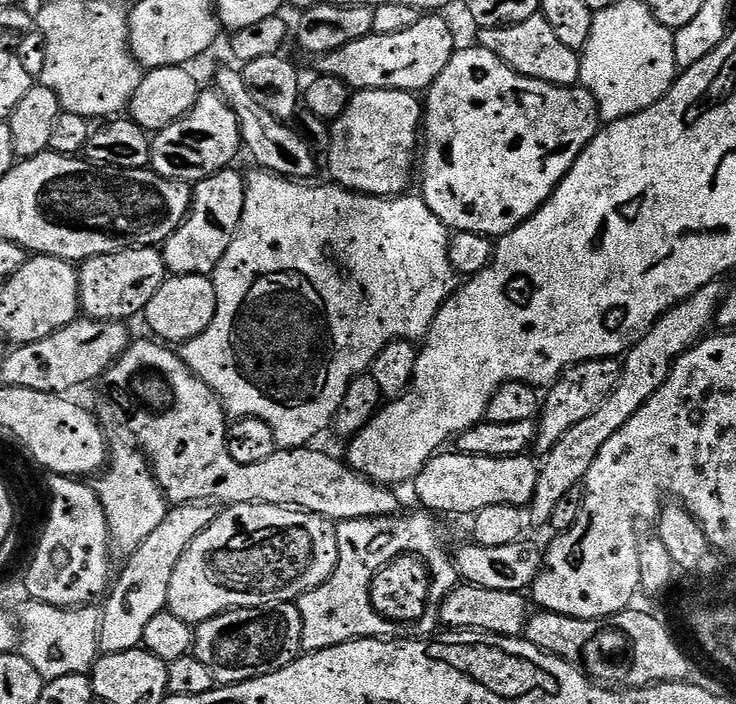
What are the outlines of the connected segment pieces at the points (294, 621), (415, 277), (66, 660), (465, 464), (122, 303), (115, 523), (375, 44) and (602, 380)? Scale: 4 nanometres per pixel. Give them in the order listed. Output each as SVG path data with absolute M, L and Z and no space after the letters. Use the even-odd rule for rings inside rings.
M295 603L278 604L267 608L231 608L229 612L220 612L206 622L195 625L192 652L210 670L217 685L241 684L266 674L274 674L290 666L301 655L302 618Z
M263 170L255 171L246 176L240 229L230 242L230 250L222 254L216 271L211 273L212 285L218 298L214 322L206 326L203 334L184 343L179 354L188 369L212 388L229 417L256 416L259 420L264 420L270 430L274 430L274 438L281 449L302 448L311 445L315 436L332 428L332 419L338 406L342 406L342 398L346 398L350 382L371 369L377 354L386 345L394 340L420 342L427 336L438 310L458 287L458 277L450 262L450 229L436 217L434 210L430 210L430 206L426 206L419 195L405 194L395 198L365 196L362 192L350 192L347 188L341 188L335 182L320 184L315 188L315 183L312 182L273 176L271 172Z
M28 602L18 612L18 624L22 631L18 636L20 655L42 674L45 681L62 678L66 674L91 673L92 665L101 655L100 622L102 612L99 607L59 608L49 604Z
M455 450L441 451L433 455L432 461L416 475L414 487L416 487L416 496L420 499L419 507L433 514L445 512L448 516L468 518L477 512L486 510L486 506L509 504L524 508L531 505L534 498L534 486L538 486L540 469L537 461L532 461L530 457L531 455L525 454L506 458L486 458L485 456L468 456L465 452Z
M159 247L127 248L114 254L102 254L83 261L78 268L80 274L80 306L85 317L94 320L131 321L131 316L139 317L144 308L158 294L158 286L166 278L164 253Z
M135 447L120 448L117 452L115 449L111 453L106 471L100 478L100 481L95 481L94 487L106 510L112 543L119 551L121 548L124 554L130 554L162 523L162 518L166 518L169 501L161 490L160 483L153 476L144 453Z
M424 14L410 30L398 34L363 36L346 46L319 57L319 71L325 76L342 78L353 90L402 90L423 93L446 70L450 58L457 52L458 43L452 28L440 14Z
M619 359L586 360L583 364L573 364L564 371L564 375L547 389L538 413L538 431L534 441L535 451L546 454L582 418L590 418L598 406L602 406L618 390L624 365ZM548 395L548 396L547 396Z

